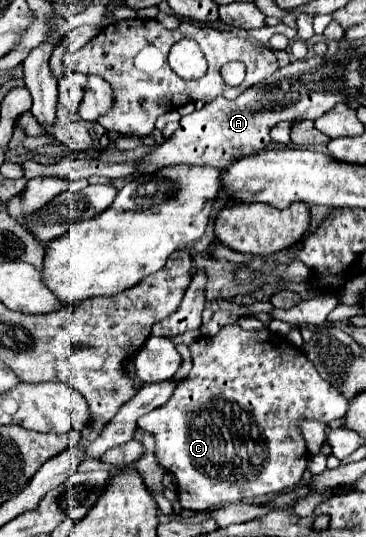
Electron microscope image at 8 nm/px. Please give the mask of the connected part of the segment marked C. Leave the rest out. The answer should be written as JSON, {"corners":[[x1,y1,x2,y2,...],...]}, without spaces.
{"corners":[[229,324,217,336,201,336,199,340,195,340,189,346,189,350,191,350,191,358,193,358,191,372,177,384,177,388,175,388,175,392,173,392,173,396,169,398,167,404,163,404,163,406,155,408,153,412,141,416,139,422,137,422,139,428,143,428,143,430,147,430,155,436,155,440,157,440,157,446,155,446,157,460,163,464,163,468,167,472,177,476,177,496,179,496,181,506,187,508,187,510,199,512,199,510,209,510,209,508,221,506,223,502,245,502,245,500,273,496,277,492,293,490,299,484,299,480,301,480,301,476,307,468,307,446,305,446,305,440,303,440,301,430,299,430,299,420,303,420,303,418,321,420,321,422,337,420,347,412,347,406,349,406,347,398,339,390,331,388,331,384,327,384,327,380,323,380,319,376,319,372,315,370,311,360,307,360,307,356,297,346,293,346,285,336,277,336,269,328,243,330,237,324]]}

